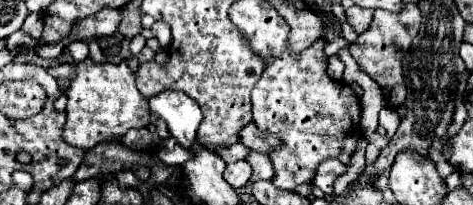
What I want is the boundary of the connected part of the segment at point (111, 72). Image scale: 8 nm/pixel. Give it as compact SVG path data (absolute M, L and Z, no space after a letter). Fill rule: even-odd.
M86 59L80 63L62 63L54 69L48 69L48 73L68 83L64 91L64 95L68 97L64 139L70 145L90 149L100 141L122 137L128 129L140 129L150 123L148 101L136 89L134 73L130 71L126 61L96 63L92 59Z

